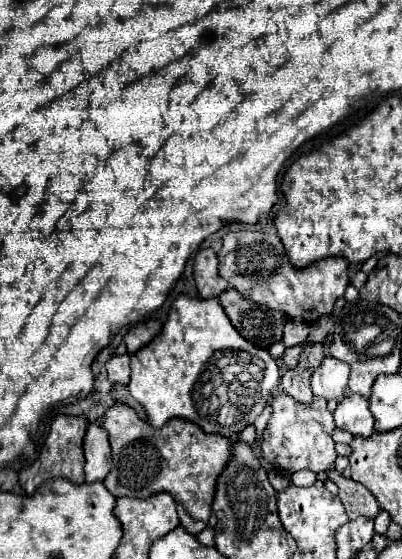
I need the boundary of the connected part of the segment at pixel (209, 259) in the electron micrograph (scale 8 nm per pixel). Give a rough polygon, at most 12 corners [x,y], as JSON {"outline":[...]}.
{"outline":[[211,248],[197,252],[193,278],[201,298],[229,288]]}

